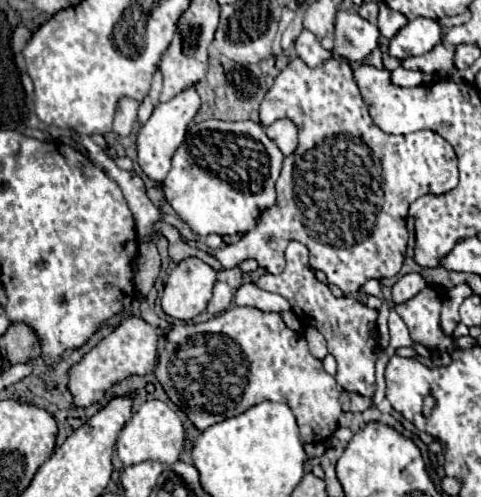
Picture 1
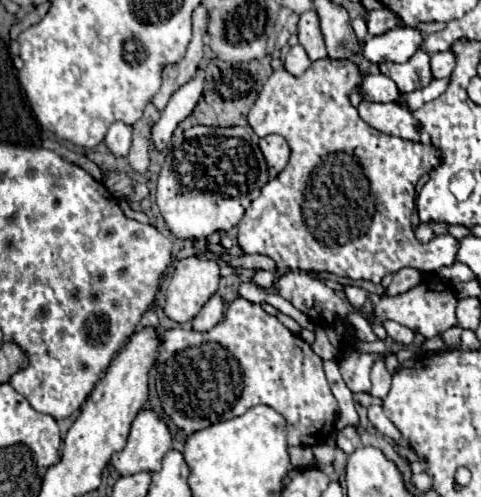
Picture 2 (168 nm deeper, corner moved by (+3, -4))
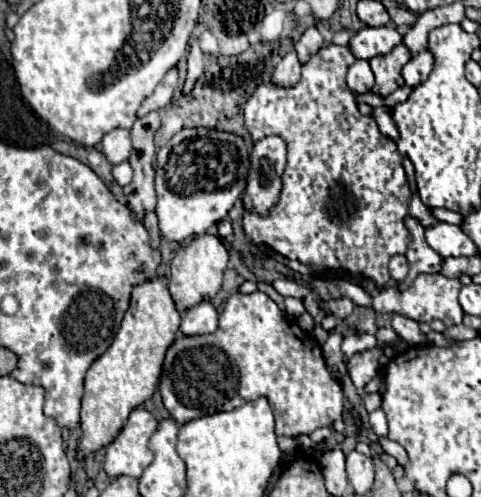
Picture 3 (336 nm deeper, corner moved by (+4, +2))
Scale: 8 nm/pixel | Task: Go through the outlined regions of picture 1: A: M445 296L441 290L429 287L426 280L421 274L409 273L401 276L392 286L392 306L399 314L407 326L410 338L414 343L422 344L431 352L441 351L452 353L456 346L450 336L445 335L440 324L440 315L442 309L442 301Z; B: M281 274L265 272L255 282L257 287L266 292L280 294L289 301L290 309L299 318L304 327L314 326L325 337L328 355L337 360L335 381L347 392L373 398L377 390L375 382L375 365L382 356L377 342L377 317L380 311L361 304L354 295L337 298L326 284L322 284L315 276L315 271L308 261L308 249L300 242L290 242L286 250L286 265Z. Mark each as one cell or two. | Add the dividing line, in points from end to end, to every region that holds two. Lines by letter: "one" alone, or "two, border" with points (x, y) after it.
A: two, border (427, 284), (414, 296), (393, 306)
B: one

